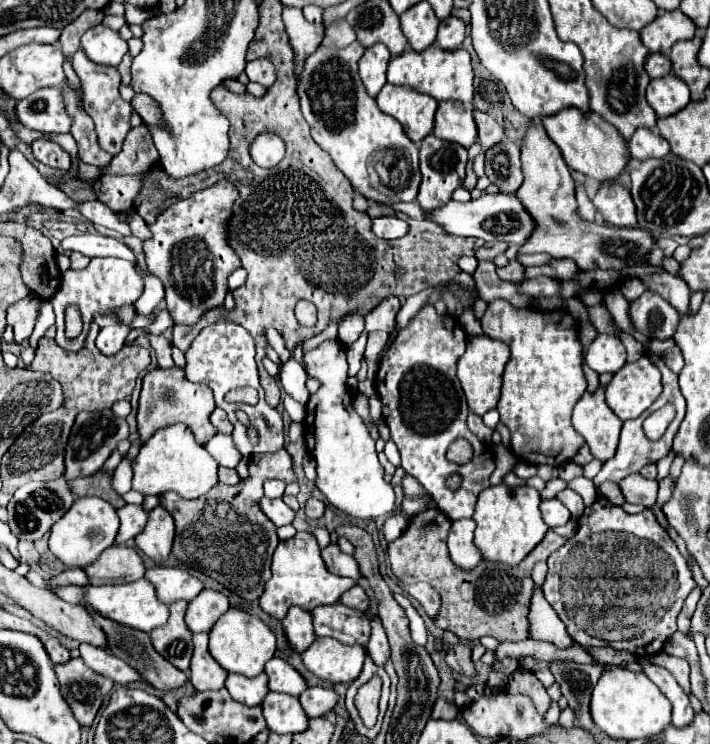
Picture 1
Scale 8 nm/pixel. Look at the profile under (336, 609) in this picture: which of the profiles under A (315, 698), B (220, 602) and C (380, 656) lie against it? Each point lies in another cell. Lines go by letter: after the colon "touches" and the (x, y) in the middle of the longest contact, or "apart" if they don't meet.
A: apart
B: apart
C: touches (369, 628)

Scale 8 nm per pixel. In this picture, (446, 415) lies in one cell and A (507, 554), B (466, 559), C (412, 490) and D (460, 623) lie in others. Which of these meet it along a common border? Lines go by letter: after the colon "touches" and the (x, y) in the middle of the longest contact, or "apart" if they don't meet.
A: touches (477, 499)
B: touches (461, 518)
C: touches (418, 481)
D: touches (444, 514)

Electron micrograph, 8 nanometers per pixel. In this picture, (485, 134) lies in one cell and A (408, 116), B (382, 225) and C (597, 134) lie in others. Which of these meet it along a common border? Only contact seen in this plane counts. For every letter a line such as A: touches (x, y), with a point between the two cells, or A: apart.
A: apart
B: apart
C: apart

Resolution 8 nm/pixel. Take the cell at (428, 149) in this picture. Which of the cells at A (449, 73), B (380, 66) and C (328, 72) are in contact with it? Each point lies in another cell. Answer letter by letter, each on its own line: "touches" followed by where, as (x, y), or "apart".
A: apart
B: apart
C: touches (420, 172)

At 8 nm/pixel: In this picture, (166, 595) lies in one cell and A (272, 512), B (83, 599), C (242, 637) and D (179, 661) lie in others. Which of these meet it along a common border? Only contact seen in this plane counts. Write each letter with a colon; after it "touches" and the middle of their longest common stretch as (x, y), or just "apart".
A: apart
B: touches (155, 591)
C: apart
D: touches (178, 600)

